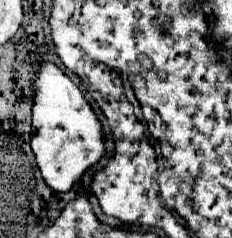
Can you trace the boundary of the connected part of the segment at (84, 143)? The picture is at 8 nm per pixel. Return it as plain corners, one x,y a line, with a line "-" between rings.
49,61
39,69
33,87
35,105
31,119
31,149
37,157
37,165
45,183
57,193
67,193
87,169
103,159
105,133
101,121
85,101
79,87
55,63

